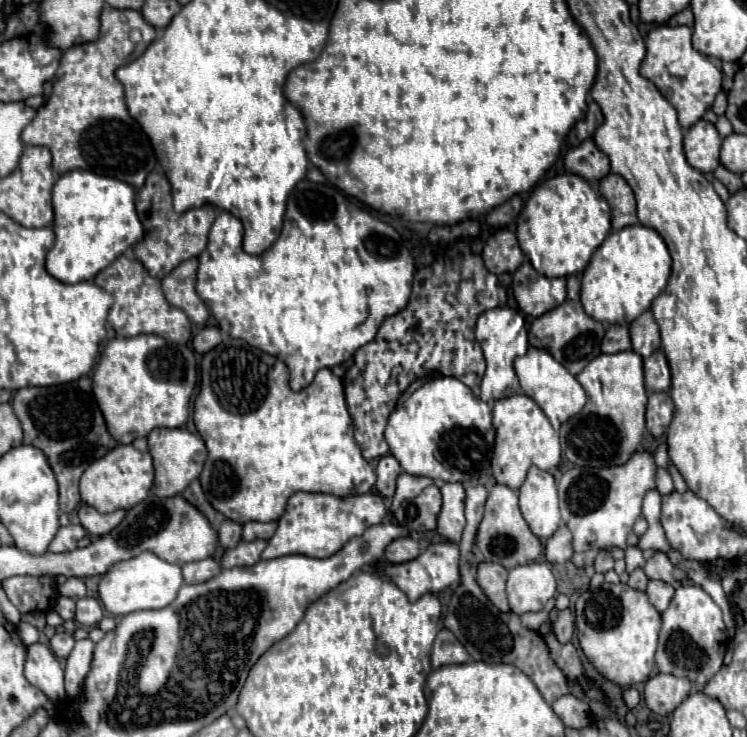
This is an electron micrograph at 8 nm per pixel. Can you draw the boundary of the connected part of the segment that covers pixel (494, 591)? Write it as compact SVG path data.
M488 561L478 565L478 575L476 575L476 581L482 587L484 595L502 613L510 611L508 601L506 601L506 575L508 575L508 571L504 567L500 567L496 563L488 563Z

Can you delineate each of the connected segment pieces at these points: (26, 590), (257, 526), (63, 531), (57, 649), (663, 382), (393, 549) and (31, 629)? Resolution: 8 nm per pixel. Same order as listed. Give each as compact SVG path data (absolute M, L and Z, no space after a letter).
M18 575L12 579L4 579L2 589L6 597L20 609L22 615L46 613L54 609L58 599L56 579L52 575Z
M248 521L242 525L242 539L244 541L254 541L254 539L270 539L276 531L276 523L260 523L260 521Z
M68 525L68 527L60 527L58 535L54 537L54 541L50 543L50 551L52 553L66 553L66 551L74 551L76 549L76 541L80 537L88 535L86 529L82 525Z
M58 631L58 633L50 639L50 649L52 649L54 655L60 657L60 659L66 659L66 657L70 655L72 647L74 647L74 639L72 639L72 635L66 633L66 631Z
M654 351L650 357L644 359L644 379L648 393L670 389L670 369L662 351Z
M402 537L402 539L394 539L386 551L384 551L384 557L386 561L390 563L404 563L404 561L412 561L416 559L420 553L418 549L418 543L410 537Z
M21 621L16 628L23 643L26 646L29 646L39 641L40 631L33 625Z

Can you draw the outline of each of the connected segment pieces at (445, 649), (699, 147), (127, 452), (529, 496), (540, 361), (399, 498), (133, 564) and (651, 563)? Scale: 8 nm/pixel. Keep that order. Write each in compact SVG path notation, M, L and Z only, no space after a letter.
M442 629L436 635L430 661L432 661L432 669L440 669L440 667L452 665L452 663L468 663L470 657L468 657L466 649L462 647L462 643L448 629Z
M700 119L684 133L686 159L702 173L714 171L720 165L720 145L722 137L710 121Z
M118 445L108 455L96 459L96 463L88 465L80 479L80 495L82 501L90 507L96 507L100 513L112 513L116 509L132 509L136 503L144 501L154 479L152 457L150 453L138 451L134 445Z
M532 467L520 487L520 511L538 539L548 539L560 527L558 491L552 473Z
M528 347L528 353L524 357L516 359L514 371L520 379L522 393L540 405L540 409L550 419L554 429L558 429L564 421L568 421L572 415L576 415L588 399L582 385L576 381L576 377L572 373L568 373L568 369L562 367L558 361L554 361L554 357L544 349Z
M402 473L398 479L398 487L396 487L396 495L392 501L392 509L396 509L404 499L414 499L424 487L432 485L434 481L430 477L416 477L416 475L408 475Z
M150 551L140 553L134 559L116 563L100 581L98 585L98 595L104 605L104 609L114 615L122 617L132 611L144 611L144 609L162 609L168 603L176 599L176 593L182 585L182 569L180 565L168 563L160 559L158 555L152 555Z
M656 553L644 565L644 573L648 575L648 579L660 579L660 581L666 581L666 583L674 583L672 569L674 569L674 565L670 563L666 553Z

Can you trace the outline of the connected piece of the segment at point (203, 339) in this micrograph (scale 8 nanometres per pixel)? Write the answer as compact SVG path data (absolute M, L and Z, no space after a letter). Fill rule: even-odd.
M204 327L204 329L200 329L196 335L194 335L194 339L192 339L192 345L194 345L194 349L198 351L198 353L208 353L212 347L216 347L220 343L220 331L218 331L218 327Z

